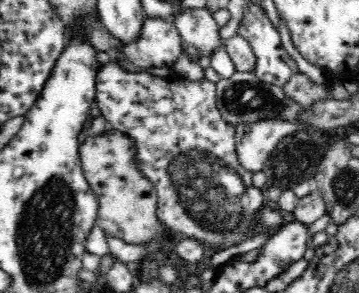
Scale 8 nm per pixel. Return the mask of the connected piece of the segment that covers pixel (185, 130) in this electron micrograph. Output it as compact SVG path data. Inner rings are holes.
M110 62L100 67L95 81L95 90L95 101L105 120L109 122L109 125L111 125L113 130L119 133L124 133L133 140L134 146L136 147L136 167L138 167L138 170L145 175L145 178L149 179L149 182L153 183L153 188L158 198L156 214L164 225L170 227L171 230L179 231L179 233L187 235L187 237L193 240L199 240L201 243L209 243L209 247L215 249L217 252L231 246L239 246L249 243L251 233L255 231L255 226L259 225L255 217L265 205L267 196L263 189L257 189L257 187L253 186L253 173L243 169L241 163L239 163L239 158L236 154L236 127L227 124L227 122L221 118L221 113L217 108L216 103L215 83L211 83L211 81L208 81L206 78L198 80L197 82L191 82L181 77L162 79L146 72L130 73L129 71L122 69L118 64Z

